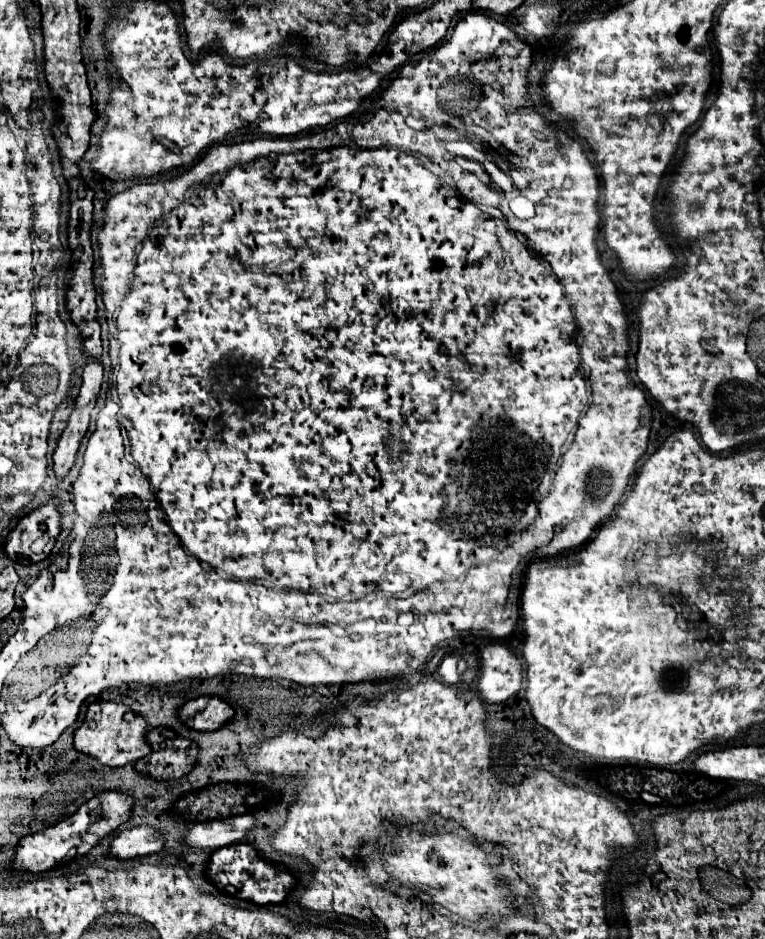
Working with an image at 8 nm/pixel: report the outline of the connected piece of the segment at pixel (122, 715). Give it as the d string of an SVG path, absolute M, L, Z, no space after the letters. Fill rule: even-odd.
M94 702L88 706L82 726L74 732L74 748L82 754L96 758L100 764L120 768L150 754L150 746L146 744L144 734L146 734L146 720L130 712L126 704Z

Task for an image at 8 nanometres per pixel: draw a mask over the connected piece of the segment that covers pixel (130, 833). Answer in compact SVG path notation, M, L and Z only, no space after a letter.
M134 826L120 832L110 842L110 856L116 860L134 860L140 856L156 854L164 846L164 836L150 826Z

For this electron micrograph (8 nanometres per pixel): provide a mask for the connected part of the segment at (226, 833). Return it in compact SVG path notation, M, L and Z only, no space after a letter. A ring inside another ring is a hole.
M230 816L220 820L208 820L202 824L194 824L182 836L182 844L200 850L218 850L222 846L230 846L246 836L246 832L254 826L254 816Z

